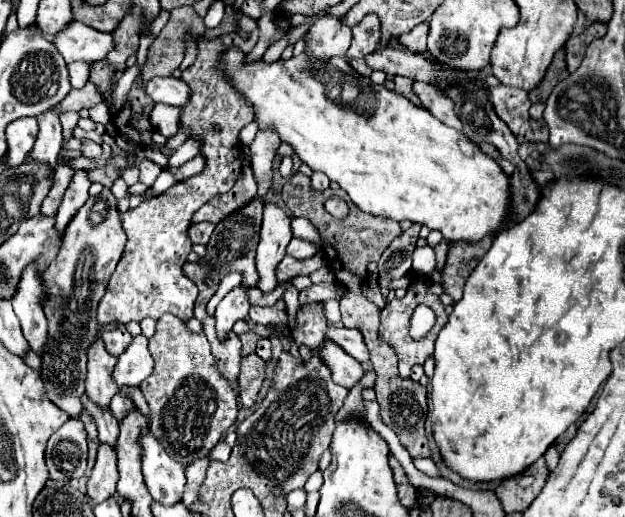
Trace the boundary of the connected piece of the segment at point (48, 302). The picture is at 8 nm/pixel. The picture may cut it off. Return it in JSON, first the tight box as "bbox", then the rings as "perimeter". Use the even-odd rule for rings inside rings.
{"bbox":[40,189,126,417],"perimeter":[[[104,189],[100,197],[96,199],[88,199],[86,205],[76,213],[76,217],[68,223],[68,229],[64,231],[62,237],[62,247],[56,255],[56,259],[48,265],[48,269],[44,269],[44,295],[42,295],[42,309],[46,313],[48,319],[48,345],[44,345],[44,353],[40,355],[42,359],[42,381],[44,381],[44,389],[48,393],[48,399],[54,401],[56,407],[60,407],[64,413],[68,413],[70,417],[80,415],[82,405],[80,405],[80,395],[86,393],[84,389],[84,377],[86,377],[86,351],[88,345],[92,345],[92,341],[96,341],[98,333],[100,333],[100,325],[96,319],[96,309],[100,299],[106,293],[108,287],[108,277],[112,277],[116,263],[122,257],[124,245],[126,245],[126,233],[120,225],[120,213],[116,211],[116,197]],[[96,199],[104,199],[108,203],[108,213],[106,219],[100,225],[92,225],[88,215],[92,205],[96,203]]]}

